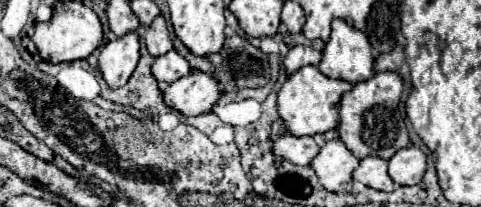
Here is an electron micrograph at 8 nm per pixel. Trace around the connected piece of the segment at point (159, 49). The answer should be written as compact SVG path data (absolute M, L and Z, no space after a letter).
M160 16L154 18L154 22L148 26L148 34L146 34L146 48L152 56L162 56L166 52L170 52L172 40L170 40L170 32L166 26L166 20Z

